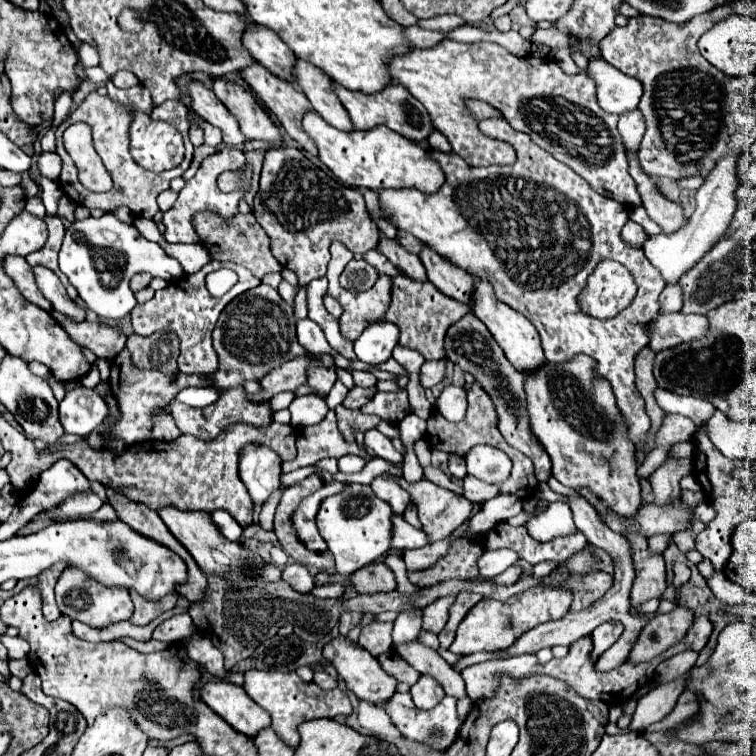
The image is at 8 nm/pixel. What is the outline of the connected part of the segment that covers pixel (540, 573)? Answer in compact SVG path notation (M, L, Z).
M542 561L542 563L534 565L532 575L534 575L534 577L548 577L548 575L558 567L558 565L560 565L558 561Z

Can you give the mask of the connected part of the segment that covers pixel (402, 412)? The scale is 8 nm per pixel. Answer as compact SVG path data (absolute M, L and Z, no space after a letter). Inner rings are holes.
M406 389L392 391L392 393L382 393L378 391L370 403L362 407L362 413L372 413L378 415L380 419L388 423L400 423L406 415L410 415L410 403Z

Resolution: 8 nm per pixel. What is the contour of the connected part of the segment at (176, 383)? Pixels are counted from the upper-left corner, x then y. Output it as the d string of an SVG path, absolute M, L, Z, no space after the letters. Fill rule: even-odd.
M124 349L114 361L112 361L112 371L110 371L110 389L112 389L112 395L116 397L118 401L118 407L120 407L120 421L110 429L110 437L118 437L118 439L124 439L128 445L132 443L142 443L146 439L150 439L150 429L152 429L152 415L162 409L164 405L172 403L174 397L178 395L178 391L186 389L186 387L208 387L212 385L212 379L208 375L184 375L180 371L176 371L174 375L164 375L160 371L144 371L144 369L138 369L132 359L130 359L130 351Z

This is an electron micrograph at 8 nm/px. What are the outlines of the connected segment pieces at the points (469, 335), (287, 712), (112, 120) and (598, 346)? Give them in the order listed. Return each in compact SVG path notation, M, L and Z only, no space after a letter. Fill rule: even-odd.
M474 313L464 315L458 323L454 323L448 329L444 349L446 349L446 359L460 365L462 371L470 373L474 377L474 381L478 381L482 387L486 387L486 393L490 393L490 399L494 401L494 407L496 407L496 413L500 419L502 437L506 437L506 441L514 449L520 449L524 455L528 455L536 467L538 481L548 483L548 479L552 477L550 475L552 463L550 463L550 457L548 457L546 449L542 447L542 443L530 431L524 377L510 365L510 361L506 361L506 355L502 353L498 343L490 337L490 331L486 329L486 325L482 325L482 321L478 321L478 317L474 317Z
M246 671L244 673L244 691L254 699L260 707L264 707L272 717L272 729L280 739L284 739L290 747L298 747L298 725L310 719L332 719L336 715L350 715L352 703L342 689L324 691L314 683L304 683L296 673L280 673L280 671Z
M96 91L90 93L90 95L84 99L84 103L58 127L58 137L56 137L58 149L56 149L56 153L58 153L58 151L64 153L62 133L64 133L64 129L66 129L68 125L78 123L78 121L88 123L90 129L92 129L94 149L96 149L98 155L102 157L104 167L108 167L108 173L112 175L114 187L112 187L108 193L94 193L94 191L88 191L86 187L82 187L82 183L78 181L78 173L76 173L76 171L62 171L62 175L60 175L60 185L62 185L64 193L66 193L66 197L70 197L70 199L72 199L74 203L78 203L78 205L84 205L84 207L88 207L88 209L98 207L98 209L102 209L102 211L106 211L106 213L110 213L110 211L114 211L114 209L126 205L134 215L152 219L152 217L158 213L156 197L158 197L162 191L166 191L166 189L170 187L170 181L172 181L174 177L182 177L182 173L188 169L188 165L190 165L190 161L192 161L192 151L194 151L194 147L192 147L192 143L190 143L190 139L188 139L188 127L190 127L190 125L188 125L188 107L186 107L182 101L178 101L178 99L164 101L162 105L158 105L158 107L154 107L154 109L150 111L150 117L152 117L152 119L158 119L158 121L172 123L172 125L182 133L182 137L184 137L184 147L186 147L184 161L182 161L178 167L170 169L170 171L152 173L152 171L140 167L136 161L132 161L132 157L130 157L130 137L128 137L128 129L130 129L130 121L132 121L130 109L124 107L122 103L114 103L110 97L98 95Z
M484 119L480 123L480 129L498 139L510 137L510 143L518 153L516 163L502 167L470 167L454 153L446 155L440 151L432 151L432 157L446 173L446 183L442 185L442 189L434 195L424 195L418 189L384 189L378 193L380 205L394 227L414 233L428 247L432 247L436 253L440 253L444 259L458 265L466 273L486 279L494 287L494 295L502 303L526 315L538 329L542 345L546 349L546 359L550 363L566 363L580 353L590 355L596 361L594 373L610 383L616 395L618 409L626 421L628 437L638 451L648 441L650 417L646 415L644 399L634 385L634 361L638 353L648 345L646 325L654 321L660 313L658 295L666 283L662 281L658 269L650 265L642 249L632 249L624 241L620 241L620 231L628 221L628 209L622 203L590 189L590 185L570 167L550 157L550 153L540 149L526 133L514 131L504 119ZM602 259L612 259L626 265L638 283L638 295L634 297L632 305L610 321L598 321L590 315L584 315L578 305L578 295L582 291L582 285L586 285L586 277Z

